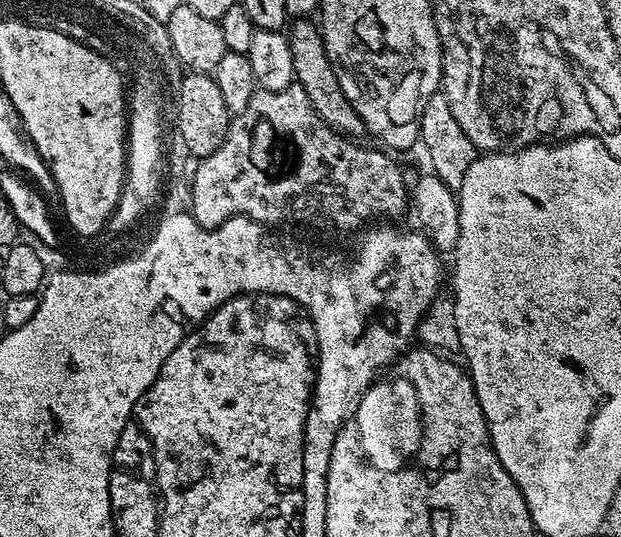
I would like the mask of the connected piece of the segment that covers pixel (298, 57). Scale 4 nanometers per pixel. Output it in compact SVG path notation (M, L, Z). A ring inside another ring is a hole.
M296 18L289 27L289 38L291 40L291 52L293 53L293 73L295 83L301 89L305 89L305 97L313 105L315 112L340 135L348 137L363 137L368 134L367 127L361 121L357 109L345 97L345 89L341 89L341 81L333 73L333 65L329 61L329 53L325 53L325 41L323 32L310 18Z

